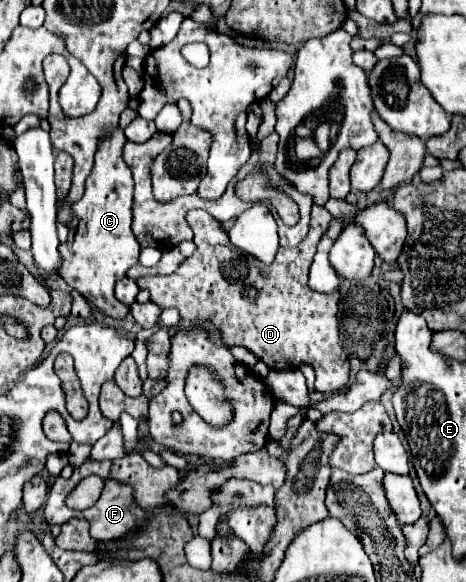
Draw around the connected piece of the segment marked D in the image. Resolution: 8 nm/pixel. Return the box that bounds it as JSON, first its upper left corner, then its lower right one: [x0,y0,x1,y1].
[138,207,348,391]

